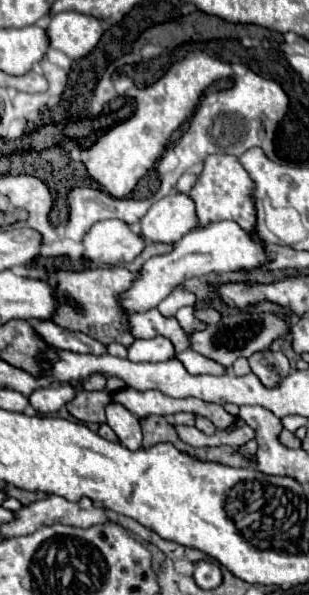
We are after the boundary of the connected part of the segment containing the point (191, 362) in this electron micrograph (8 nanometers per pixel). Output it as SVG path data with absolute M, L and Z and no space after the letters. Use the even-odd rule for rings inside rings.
M191 348L179 352L175 358L181 360L183 366L187 368L187 372L193 374L193 376L199 376L199 374L223 374L223 372L225 372L223 366L219 366L217 362L213 362L213 360L209 360L209 358L205 358L205 356L201 356L199 352L195 352L195 350L191 350Z

